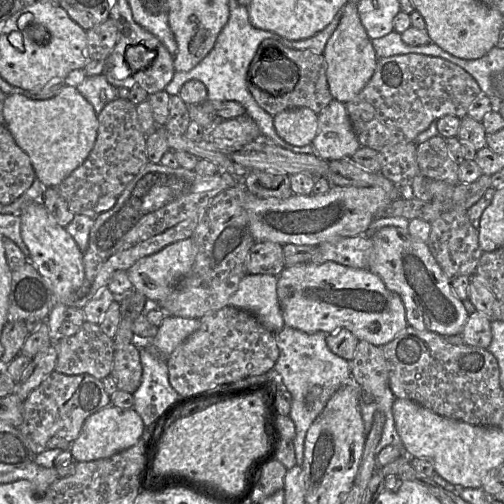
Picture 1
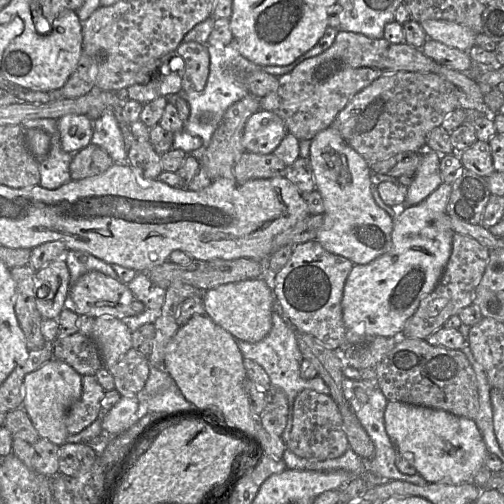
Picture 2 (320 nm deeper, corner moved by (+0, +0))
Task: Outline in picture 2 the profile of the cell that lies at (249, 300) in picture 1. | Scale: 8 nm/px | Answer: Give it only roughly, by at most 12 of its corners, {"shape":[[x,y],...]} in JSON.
{"shape":[[260,277],[202,294],[204,314],[234,338],[261,341],[275,296]]}

